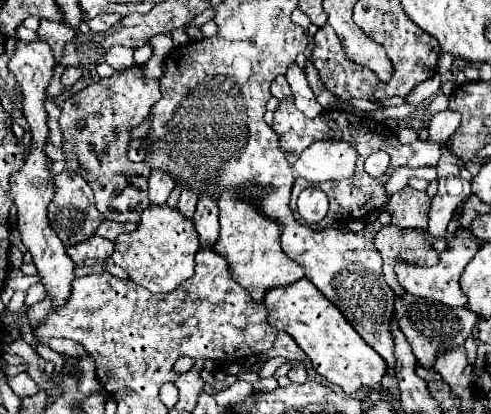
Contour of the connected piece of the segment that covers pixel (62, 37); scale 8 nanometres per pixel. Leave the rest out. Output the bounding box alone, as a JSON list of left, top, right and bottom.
[37,19,75,61]

